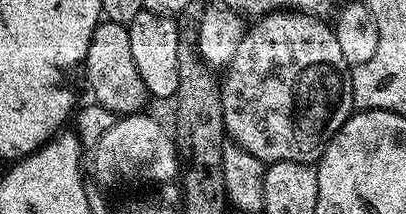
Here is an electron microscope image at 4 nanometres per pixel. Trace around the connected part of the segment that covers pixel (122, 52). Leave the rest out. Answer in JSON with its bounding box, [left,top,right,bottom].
[84,22,148,116]

